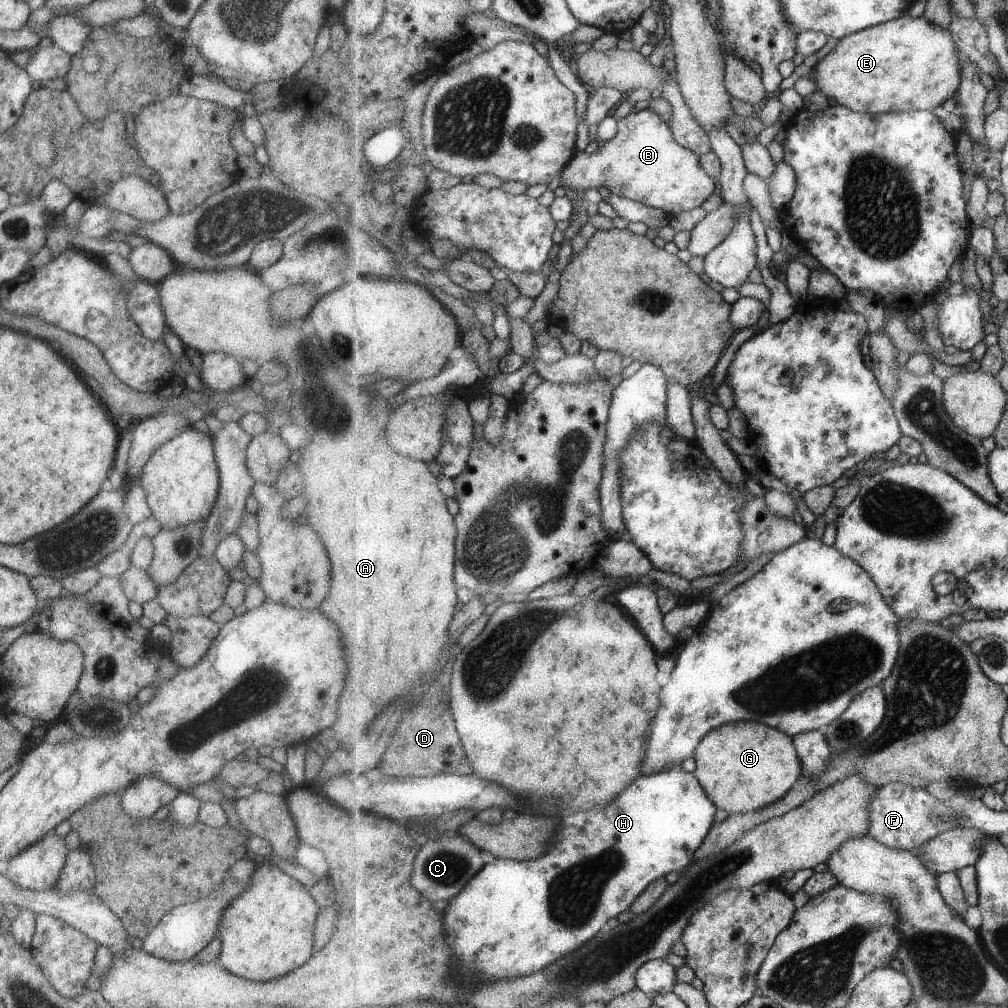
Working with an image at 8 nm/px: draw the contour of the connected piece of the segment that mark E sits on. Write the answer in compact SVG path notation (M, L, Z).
M925 13L919 17L907 16L907 14L905 14L899 16L899 18L875 24L840 39L835 49L826 57L823 57L822 60L818 62L816 68L815 84L825 97L832 98L836 101L837 105L847 106L857 112L867 112L867 114L933 109L937 106L941 106L947 98L955 98L959 90L959 85L962 83L962 53L961 50L959 50L959 46L955 44L954 33L951 32L951 28L943 28L941 24L933 24L931 20L927 20Z

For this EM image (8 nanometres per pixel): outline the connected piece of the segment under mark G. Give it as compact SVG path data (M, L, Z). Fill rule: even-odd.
M753 721L723 724L722 727L715 728L703 738L693 758L697 766L694 773L699 777L703 788L706 788L715 806L729 812L730 815L752 813L767 808L781 800L803 775L803 763L798 748L795 748L794 737L778 728Z

